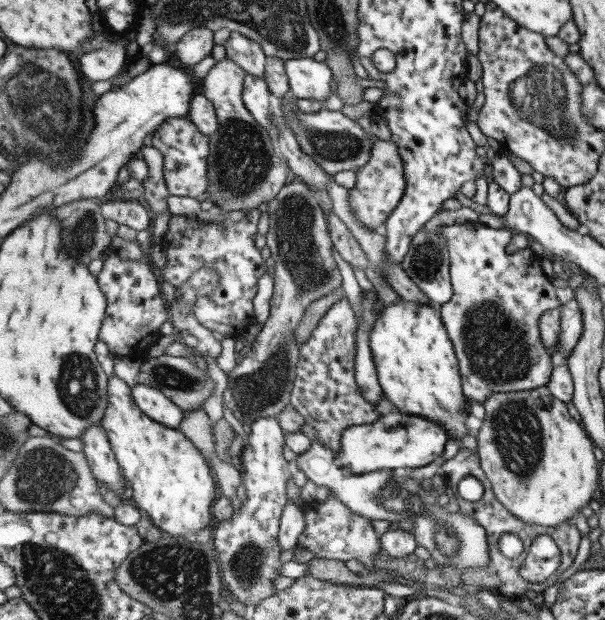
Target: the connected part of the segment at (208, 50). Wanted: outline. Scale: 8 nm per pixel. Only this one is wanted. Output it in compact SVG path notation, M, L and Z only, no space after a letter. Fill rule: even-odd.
M209 26L191 29L177 43L177 60L175 64L191 70L193 65L197 65L205 57L211 56L213 45L215 45L213 39L215 39L213 30Z

